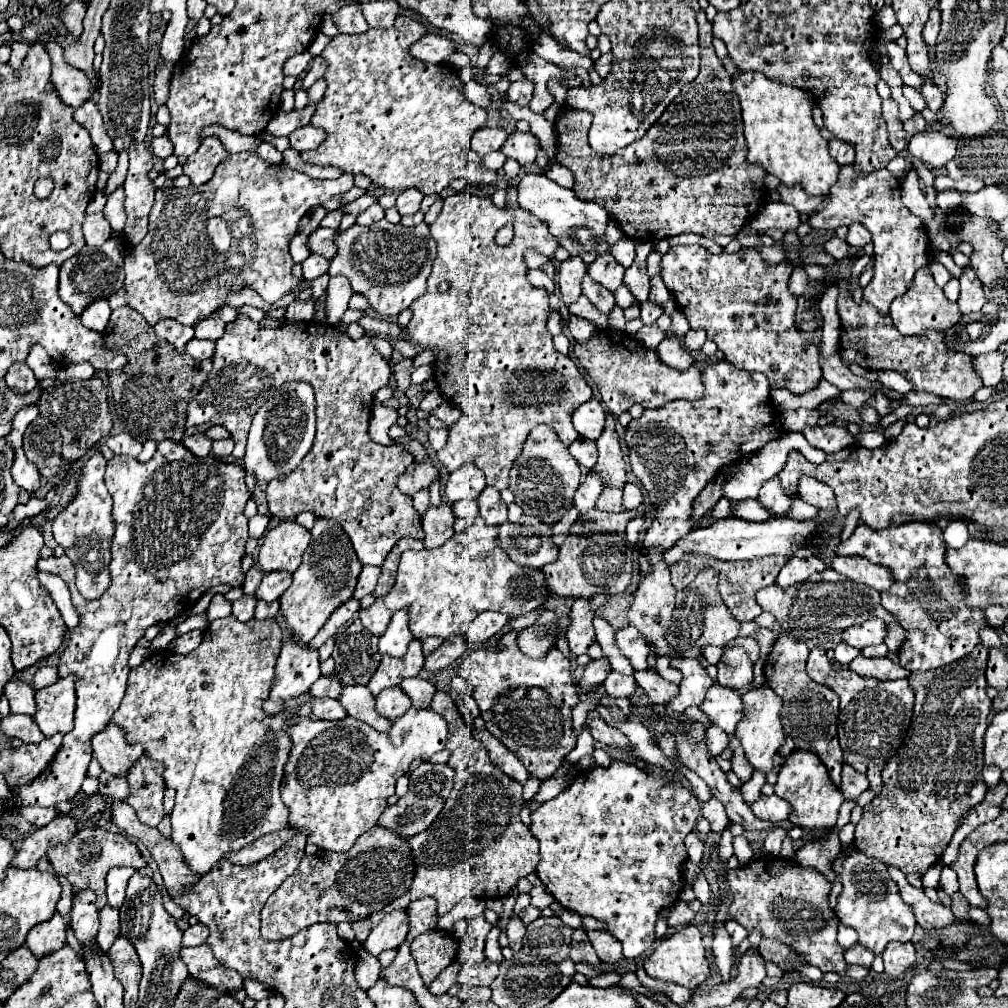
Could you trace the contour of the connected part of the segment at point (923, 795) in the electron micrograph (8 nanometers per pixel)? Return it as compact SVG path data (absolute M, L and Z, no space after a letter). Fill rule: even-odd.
M976 646L970 656L964 660L946 664L930 672L914 672L908 682L916 694L914 714L910 730L896 750L896 754L886 762L882 770L882 792L864 806L864 816L856 824L856 848L870 858L876 858L884 864L898 866L904 874L916 872L924 874L932 864L936 864L952 840L952 834L958 828L960 818L986 796L986 784L982 780L982 742L988 728L988 714L992 710L990 698L986 696L986 658L988 648Z

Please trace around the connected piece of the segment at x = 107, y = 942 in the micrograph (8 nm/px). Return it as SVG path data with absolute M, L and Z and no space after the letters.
M104 906L100 910L100 930L98 930L98 936L96 936L96 942L104 952L108 952L110 946L114 944L114 940L118 938L118 934L120 934L118 928L120 928L118 910Z

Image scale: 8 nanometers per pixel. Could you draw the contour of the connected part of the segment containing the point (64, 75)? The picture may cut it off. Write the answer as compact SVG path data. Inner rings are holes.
M46 42L44 48L52 58L52 76L50 78L52 78L52 86L58 94L58 98L72 108L78 106L78 102L90 100L92 88L90 88L86 74L76 70L70 64L66 64L62 46L58 42Z

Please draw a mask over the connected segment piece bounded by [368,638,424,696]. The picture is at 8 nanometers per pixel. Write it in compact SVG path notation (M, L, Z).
M412 638L410 644L408 644L408 652L402 658L382 656L374 676L368 682L370 692L376 696L384 688L398 686L398 682L402 682L402 678L418 676L418 672L422 670L422 662L424 662L422 640L420 638Z

